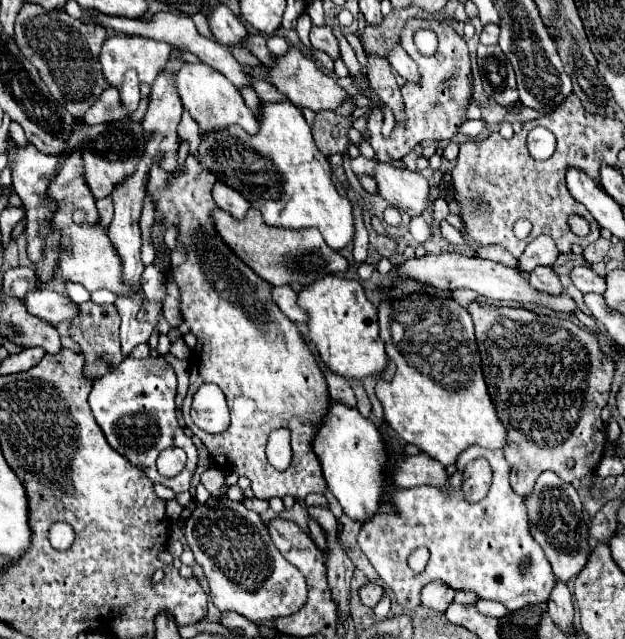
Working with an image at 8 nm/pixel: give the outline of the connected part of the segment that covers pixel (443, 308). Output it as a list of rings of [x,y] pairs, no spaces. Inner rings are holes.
[[[410,295],[400,301],[386,297],[378,307],[378,325],[380,337],[386,343],[386,353],[398,369],[392,381],[378,381],[374,391],[384,407],[384,419],[406,443],[420,447],[420,451],[442,465],[456,463],[456,457],[470,445],[480,445],[486,449],[502,449],[508,445],[508,431],[496,415],[496,407],[482,375],[474,325],[470,313],[462,305],[458,305],[454,299],[430,295]]]

